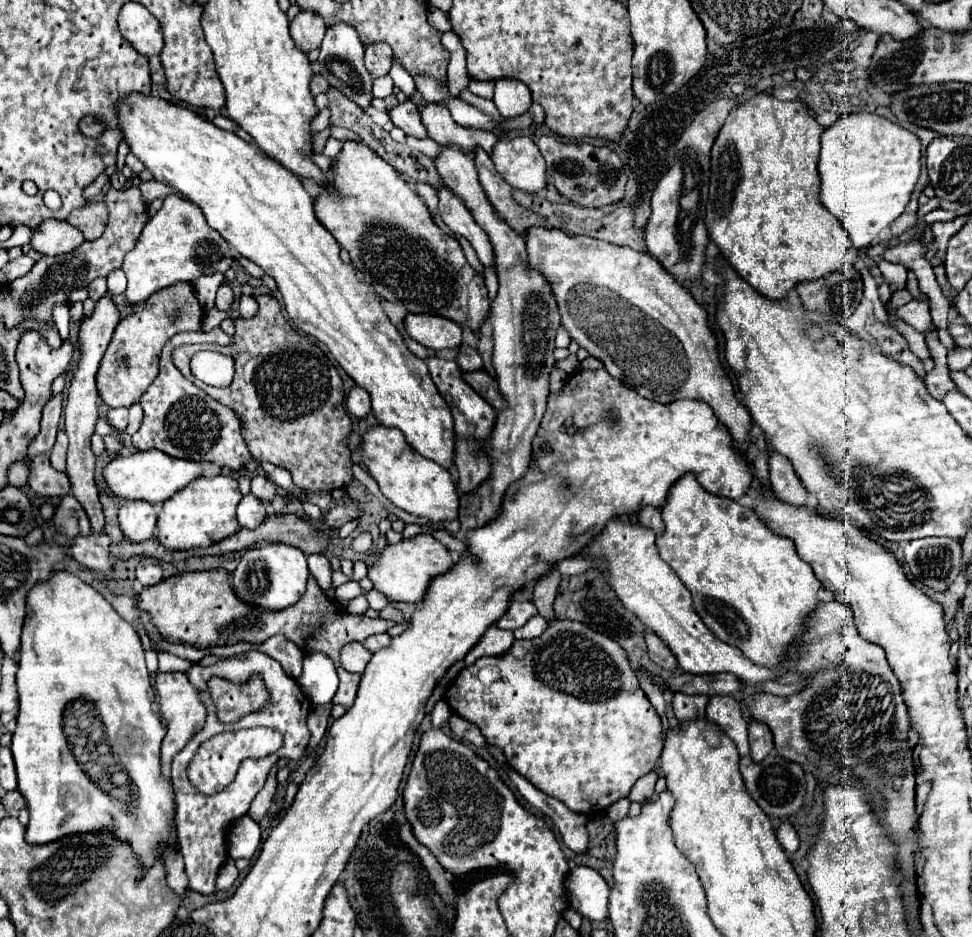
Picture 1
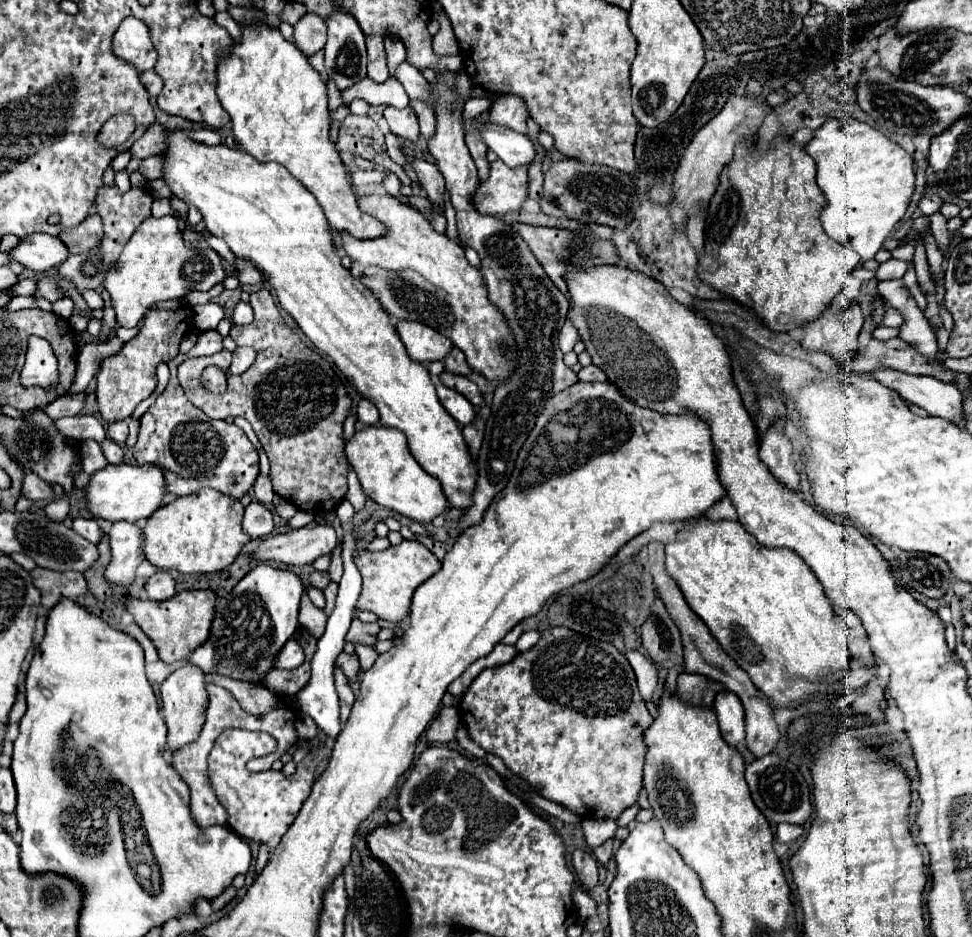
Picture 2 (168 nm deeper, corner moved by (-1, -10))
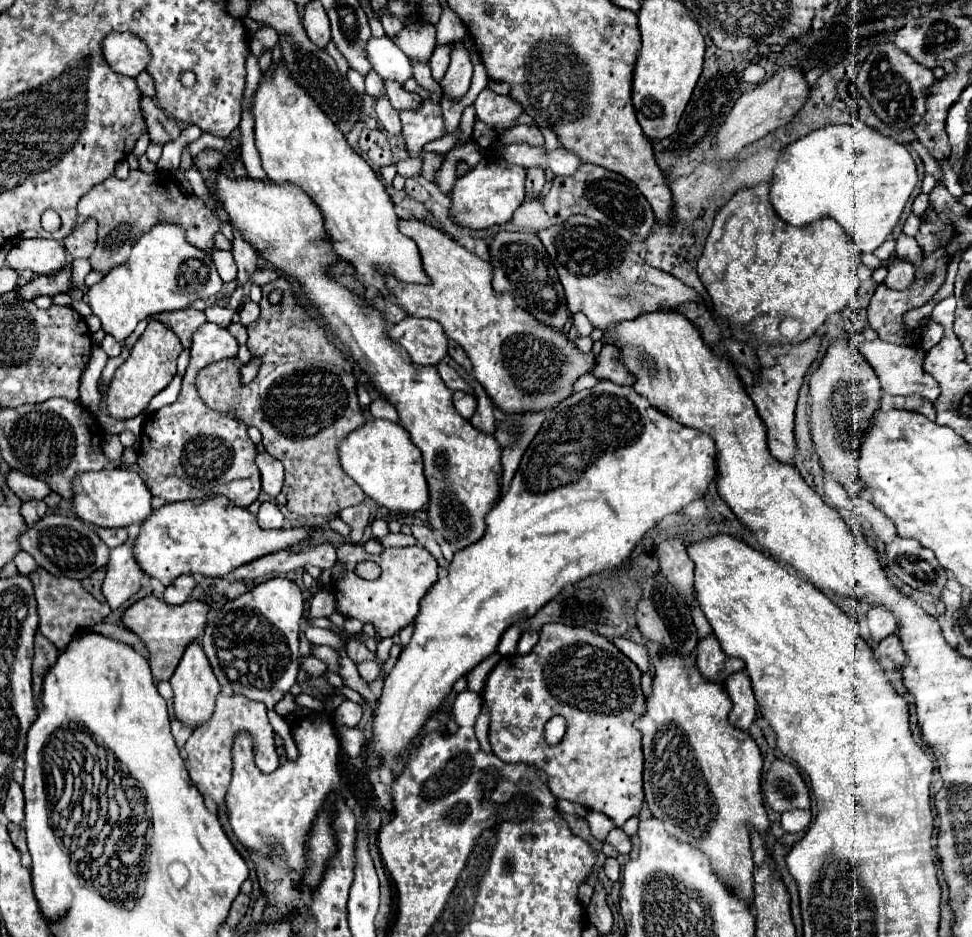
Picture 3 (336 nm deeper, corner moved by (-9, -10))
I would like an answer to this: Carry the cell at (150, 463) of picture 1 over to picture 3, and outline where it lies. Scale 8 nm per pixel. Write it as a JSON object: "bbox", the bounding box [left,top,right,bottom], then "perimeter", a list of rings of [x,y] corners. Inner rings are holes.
{"bbox":[73,468,153,528],"perimeter":[[[103,468],[101,472],[85,472],[77,482],[73,482],[75,498],[73,498],[73,510],[77,518],[91,522],[93,526],[103,528],[123,528],[131,524],[143,524],[153,508],[151,508],[151,492],[143,478],[131,470],[131,468]]]}

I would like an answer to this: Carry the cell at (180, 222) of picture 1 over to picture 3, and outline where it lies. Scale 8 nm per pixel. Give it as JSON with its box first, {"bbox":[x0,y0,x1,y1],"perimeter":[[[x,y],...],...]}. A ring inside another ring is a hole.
{"bbox":[87,222,223,342],"perimeter":[[[159,222],[137,240],[129,260],[113,268],[99,284],[91,286],[87,296],[89,306],[101,320],[103,330],[123,342],[149,314],[187,308],[193,300],[217,296],[221,286],[223,280],[219,278],[213,258],[191,246],[179,224]]]}

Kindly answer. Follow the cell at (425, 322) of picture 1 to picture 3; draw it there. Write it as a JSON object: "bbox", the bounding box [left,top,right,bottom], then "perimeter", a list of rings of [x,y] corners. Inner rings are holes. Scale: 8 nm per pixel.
{"bbox":[389,316,449,364],"perimeter":[[[407,316],[389,328],[389,336],[409,350],[413,362],[417,364],[439,364],[449,346],[449,338],[443,328],[427,318]]]}

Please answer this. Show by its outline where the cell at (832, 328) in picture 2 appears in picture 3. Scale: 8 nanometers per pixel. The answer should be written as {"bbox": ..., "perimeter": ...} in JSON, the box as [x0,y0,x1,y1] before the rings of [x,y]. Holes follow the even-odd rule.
{"bbox":[809,338,881,498],"perimeter":[[[837,338],[825,352],[817,370],[809,378],[811,394],[811,434],[815,452],[823,468],[847,490],[851,498],[861,498],[863,484],[857,478],[857,452],[861,434],[879,406],[881,386],[869,362],[851,348],[845,338]]]}

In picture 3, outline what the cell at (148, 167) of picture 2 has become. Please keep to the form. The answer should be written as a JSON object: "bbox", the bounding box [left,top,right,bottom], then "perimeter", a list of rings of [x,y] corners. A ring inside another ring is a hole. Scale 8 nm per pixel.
{"bbox":[189,132,225,156],"perimeter":[[[203,132],[199,140],[189,144],[189,152],[191,152],[191,156],[197,156],[201,150],[221,150],[223,144],[225,144],[223,138],[217,138],[217,136],[211,136],[211,134]]]}

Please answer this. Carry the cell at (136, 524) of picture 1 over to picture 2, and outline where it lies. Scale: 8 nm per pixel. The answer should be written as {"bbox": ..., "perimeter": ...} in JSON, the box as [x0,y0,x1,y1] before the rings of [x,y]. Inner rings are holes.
{"bbox":[105,522,145,588],"perimeter":[[[117,522],[109,530],[111,562],[105,570],[105,578],[113,586],[127,588],[135,582],[135,570],[145,560],[143,550],[143,532],[137,524]]]}

